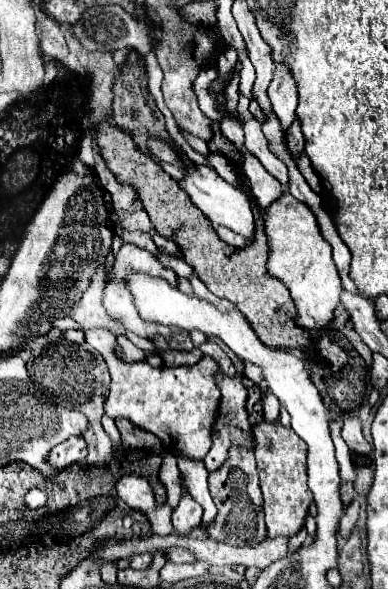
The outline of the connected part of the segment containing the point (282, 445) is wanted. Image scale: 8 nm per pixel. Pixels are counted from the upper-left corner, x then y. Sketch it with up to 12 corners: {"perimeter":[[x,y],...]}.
{"perimeter":[[255,427],[267,535],[293,537],[313,501],[305,441]]}

